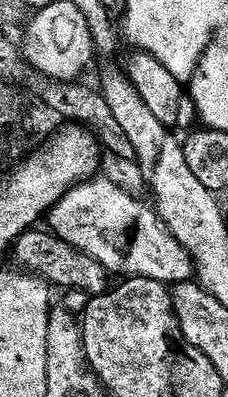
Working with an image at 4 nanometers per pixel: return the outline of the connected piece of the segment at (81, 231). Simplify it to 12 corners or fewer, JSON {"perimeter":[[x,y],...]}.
{"perimeter":[[96,174],[46,227],[110,273],[170,286],[189,249],[150,203]]}

